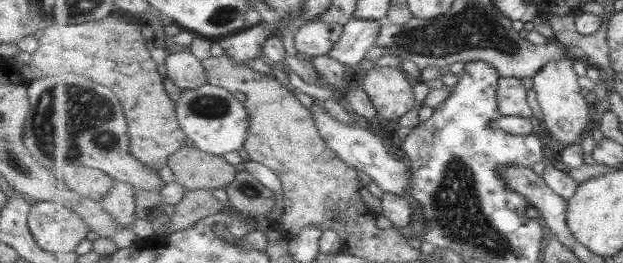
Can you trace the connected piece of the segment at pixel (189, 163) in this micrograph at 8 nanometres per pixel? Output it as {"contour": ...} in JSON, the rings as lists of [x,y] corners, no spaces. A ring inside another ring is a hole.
{"contour":[[[185,146],[169,157],[168,168],[187,190],[228,187],[239,172],[223,156]]]}

